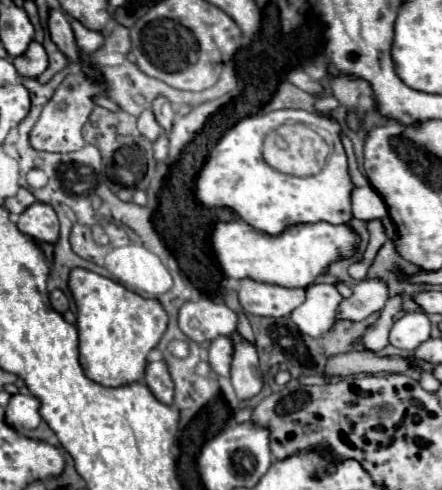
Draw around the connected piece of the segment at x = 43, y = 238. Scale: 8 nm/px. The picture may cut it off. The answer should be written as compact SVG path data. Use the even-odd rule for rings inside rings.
M34 202L32 206L28 206L28 210L18 216L16 226L20 232L40 242L54 244L58 240L58 216L54 208L44 202Z

